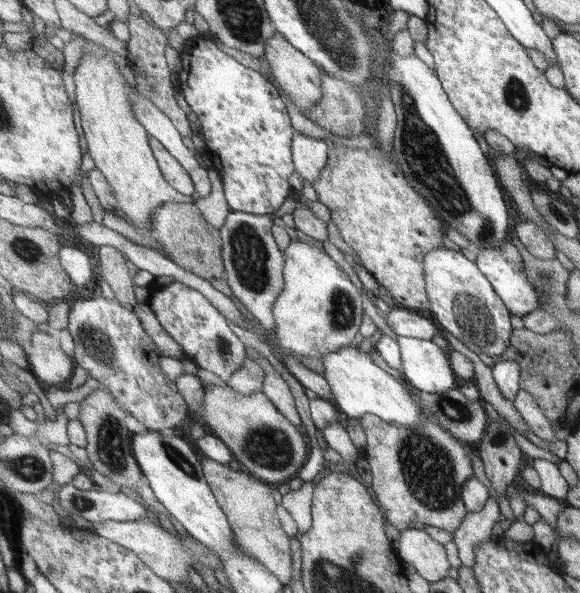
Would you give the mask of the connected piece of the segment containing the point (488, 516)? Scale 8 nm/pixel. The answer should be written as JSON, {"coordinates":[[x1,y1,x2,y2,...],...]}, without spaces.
{"coordinates":[[491,497,479,512,469,513,457,533,454,543,458,547,463,565,475,565,475,550,487,544,493,536,493,526,501,520,501,510,497,499]]}

